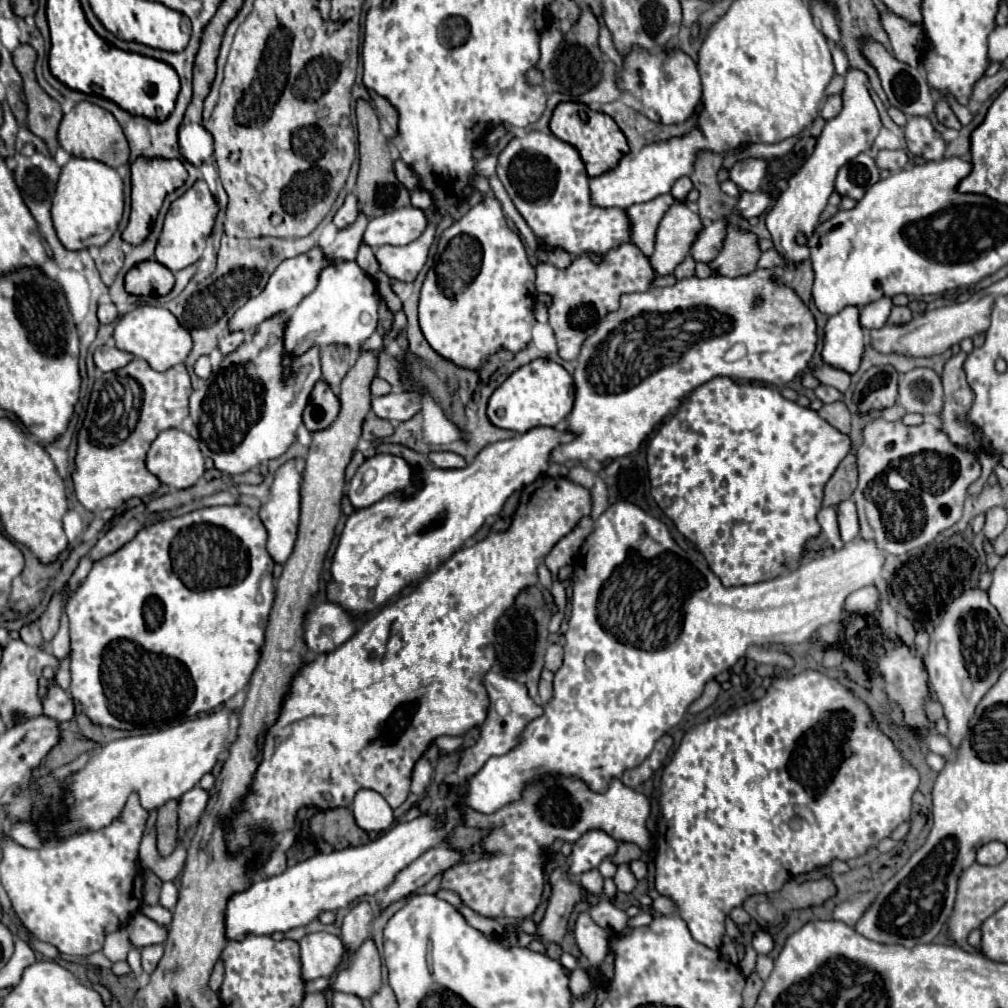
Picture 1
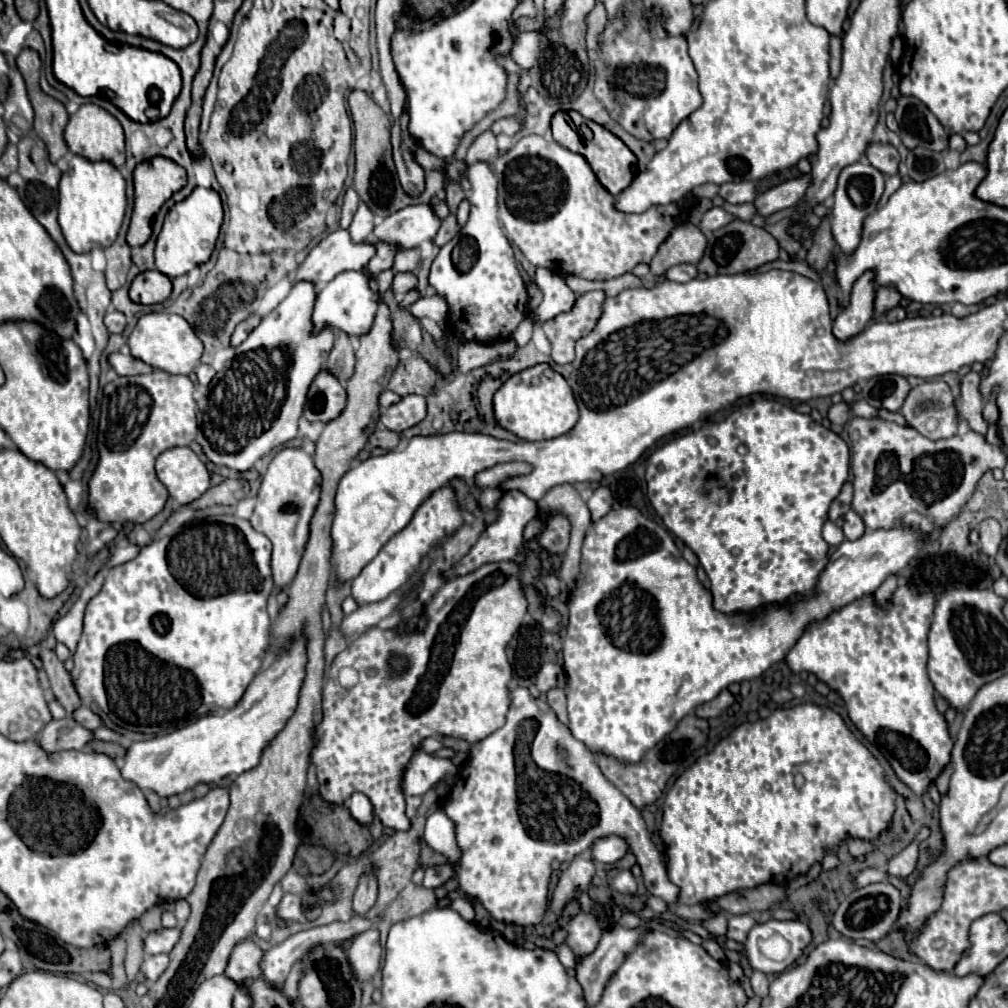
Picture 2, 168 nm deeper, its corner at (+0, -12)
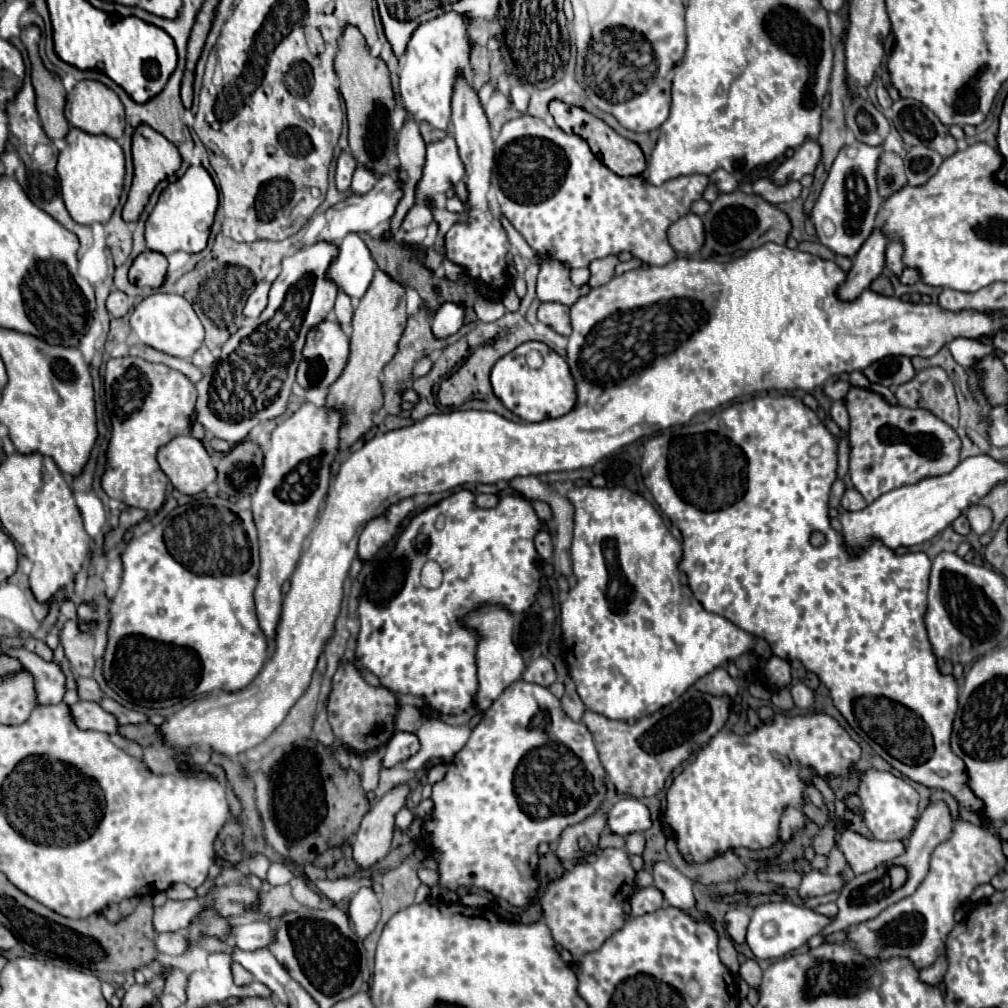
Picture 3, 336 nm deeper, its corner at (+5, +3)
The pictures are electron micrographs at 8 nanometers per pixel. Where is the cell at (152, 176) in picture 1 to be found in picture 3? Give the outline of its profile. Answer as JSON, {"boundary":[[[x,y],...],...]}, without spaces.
{"boundary":[[[139,124],[133,134],[133,166],[135,166],[133,186],[131,186],[127,202],[123,206],[123,218],[127,222],[135,222],[139,218],[139,214],[143,212],[155,186],[161,180],[165,180],[167,176],[175,174],[175,170],[181,166],[181,156],[177,152],[177,148],[169,140],[165,140],[165,136],[161,136],[159,132],[153,132],[153,128],[149,128],[147,124]]]}

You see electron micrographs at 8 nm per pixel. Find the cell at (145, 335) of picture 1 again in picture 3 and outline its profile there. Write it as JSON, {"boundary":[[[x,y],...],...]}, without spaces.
{"boundary":[[[151,294],[139,302],[131,314],[131,328],[137,338],[155,350],[177,358],[191,358],[203,344],[203,324],[195,314],[193,306],[179,294]]]}

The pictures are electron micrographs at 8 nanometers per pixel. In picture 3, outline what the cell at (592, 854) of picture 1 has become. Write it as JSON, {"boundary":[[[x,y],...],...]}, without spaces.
{"boundary":[[[621,798],[609,808],[607,824],[611,832],[621,836],[631,832],[645,832],[651,828],[651,812],[641,800]]]}

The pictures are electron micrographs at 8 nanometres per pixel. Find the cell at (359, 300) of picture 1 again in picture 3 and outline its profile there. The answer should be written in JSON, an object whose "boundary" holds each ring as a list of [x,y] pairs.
{"boundary":[[[351,232],[339,244],[339,254],[329,268],[329,278],[337,282],[337,286],[351,298],[361,298],[371,284],[375,268],[377,264],[367,244],[361,240],[359,234]]]}

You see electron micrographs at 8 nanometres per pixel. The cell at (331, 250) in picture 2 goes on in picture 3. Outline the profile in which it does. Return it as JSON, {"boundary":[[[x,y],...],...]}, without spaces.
{"boundary":[[[397,170],[387,172],[385,176],[381,176],[377,180],[377,184],[365,196],[349,194],[343,202],[331,206],[325,212],[327,224],[325,224],[323,232],[319,234],[319,240],[327,240],[327,242],[333,242],[333,244],[339,244],[349,232],[371,232],[371,234],[373,232],[383,232],[385,224],[389,226],[389,220],[393,218],[395,206],[399,204],[401,196],[403,196],[403,182],[399,180]]]}

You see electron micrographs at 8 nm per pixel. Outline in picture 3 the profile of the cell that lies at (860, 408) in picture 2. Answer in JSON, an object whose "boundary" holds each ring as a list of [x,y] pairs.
{"boundary":[[[837,380],[837,382],[827,382],[821,392],[823,392],[823,396],[827,396],[827,398],[831,398],[831,400],[843,400],[845,394],[849,392],[849,388],[851,388],[849,382]]]}

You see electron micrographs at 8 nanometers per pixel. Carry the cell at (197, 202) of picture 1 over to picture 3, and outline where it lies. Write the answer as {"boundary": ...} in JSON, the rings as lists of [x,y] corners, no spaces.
{"boundary":[[[189,166],[189,170],[159,196],[157,206],[145,222],[147,248],[169,256],[171,252],[201,252],[207,246],[211,224],[219,204],[218,190],[213,178],[203,166]]]}

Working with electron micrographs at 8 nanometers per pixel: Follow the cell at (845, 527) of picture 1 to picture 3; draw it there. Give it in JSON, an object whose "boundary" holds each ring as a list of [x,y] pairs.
{"boundary":[[[847,490],[843,500],[841,500],[841,506],[843,506],[843,510],[853,510],[855,512],[855,510],[865,508],[867,502],[863,500],[863,496],[857,490]]]}

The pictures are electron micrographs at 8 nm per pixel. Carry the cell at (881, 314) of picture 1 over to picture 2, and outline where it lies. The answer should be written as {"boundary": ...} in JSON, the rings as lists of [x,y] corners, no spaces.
{"boundary":[[[878,287],[874,295],[874,319],[880,321],[880,315],[886,315],[886,311],[898,307],[902,295],[894,287]]]}

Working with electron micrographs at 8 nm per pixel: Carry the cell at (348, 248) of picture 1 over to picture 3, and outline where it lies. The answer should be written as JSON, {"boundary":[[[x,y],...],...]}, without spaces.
{"boundary":[[[359,164],[355,174],[353,174],[351,192],[353,194],[365,194],[375,186],[375,182],[377,182],[377,176],[373,176],[373,172],[369,172],[369,168],[361,168],[361,164]]]}

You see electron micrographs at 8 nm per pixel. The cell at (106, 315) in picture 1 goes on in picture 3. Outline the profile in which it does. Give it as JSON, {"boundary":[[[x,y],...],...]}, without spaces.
{"boundary":[[[113,288],[111,294],[109,294],[109,298],[107,298],[107,310],[109,310],[109,314],[115,316],[115,318],[117,318],[117,316],[125,316],[125,314],[129,312],[129,300],[127,300],[125,292]]]}

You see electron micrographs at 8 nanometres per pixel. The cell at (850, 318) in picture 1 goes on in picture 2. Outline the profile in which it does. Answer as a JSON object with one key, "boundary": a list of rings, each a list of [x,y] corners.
{"boundary":[[[868,271],[864,273],[852,287],[850,305],[840,309],[834,321],[834,337],[842,343],[850,341],[852,337],[860,335],[874,315],[874,275]]]}

